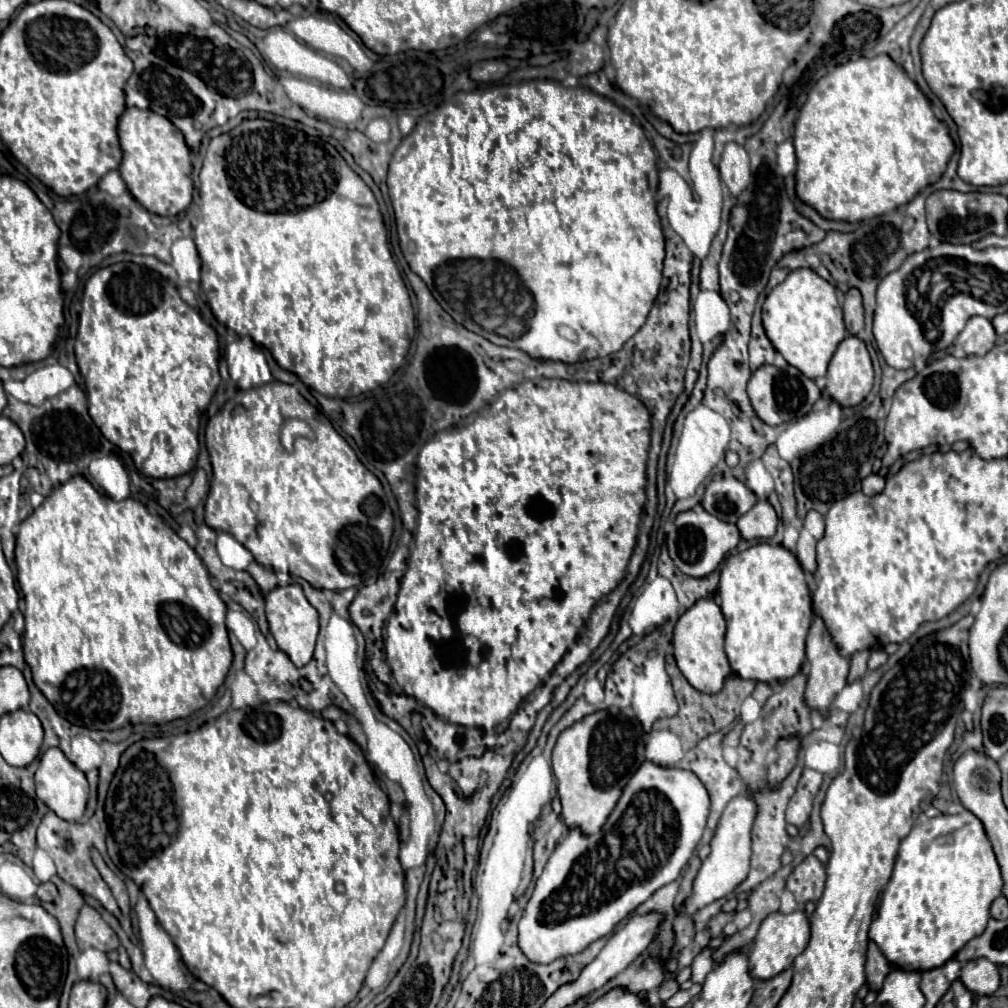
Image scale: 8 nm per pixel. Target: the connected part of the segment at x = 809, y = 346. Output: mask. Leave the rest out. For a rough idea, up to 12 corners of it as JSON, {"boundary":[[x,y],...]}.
{"boundary":[[792,270],[762,306],[774,348],[826,376],[844,340],[836,288]]}

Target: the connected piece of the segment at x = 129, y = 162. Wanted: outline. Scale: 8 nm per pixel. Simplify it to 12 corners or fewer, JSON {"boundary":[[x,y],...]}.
{"boundary":[[126,108],[118,168],[152,214],[192,202],[182,132],[152,110]]}

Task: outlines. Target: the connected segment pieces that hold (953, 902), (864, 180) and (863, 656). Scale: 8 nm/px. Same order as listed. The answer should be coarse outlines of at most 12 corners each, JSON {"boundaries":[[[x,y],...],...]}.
{"boundaries":[[[968,810],[900,842],[870,940],[924,972],[980,936],[1002,876]],[[888,54],[815,82],[796,192],[860,222],[940,180],[956,150]],[[870,650],[850,656],[848,682],[866,674]]]}

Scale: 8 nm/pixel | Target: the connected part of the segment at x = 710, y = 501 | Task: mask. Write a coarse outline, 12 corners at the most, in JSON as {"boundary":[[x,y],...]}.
{"boundary":[[716,476],[700,504],[734,524],[756,502],[734,476]]}

